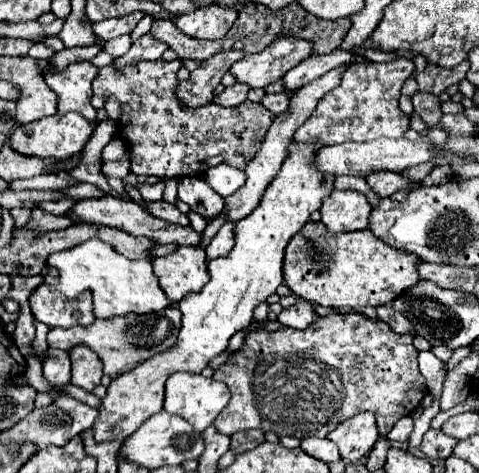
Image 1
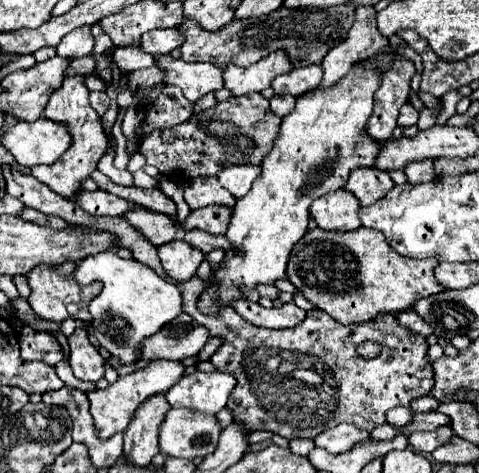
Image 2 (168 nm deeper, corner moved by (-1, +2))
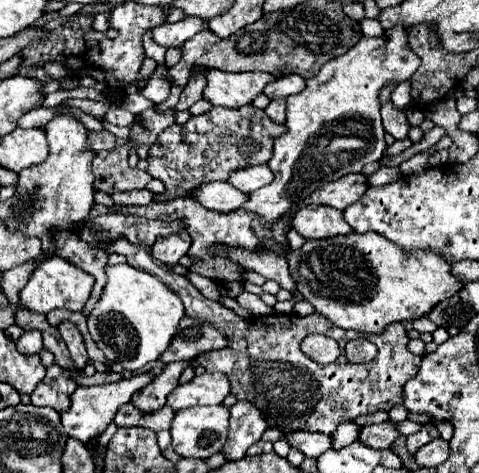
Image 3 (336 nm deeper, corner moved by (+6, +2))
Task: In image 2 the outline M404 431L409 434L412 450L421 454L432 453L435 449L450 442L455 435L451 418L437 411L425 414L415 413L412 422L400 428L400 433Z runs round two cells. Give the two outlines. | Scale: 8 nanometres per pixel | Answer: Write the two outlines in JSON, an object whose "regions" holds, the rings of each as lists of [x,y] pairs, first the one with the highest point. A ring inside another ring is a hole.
{"regions":[[[[432,411],[423,414],[414,414],[412,422],[406,427],[400,428],[400,433],[406,431],[410,434],[416,431],[432,431],[441,427],[452,427],[452,420],[446,414]]],[[[441,427],[432,431],[416,431],[409,434],[409,444],[413,447],[412,450],[427,454],[450,442],[454,435],[452,427]]]]}

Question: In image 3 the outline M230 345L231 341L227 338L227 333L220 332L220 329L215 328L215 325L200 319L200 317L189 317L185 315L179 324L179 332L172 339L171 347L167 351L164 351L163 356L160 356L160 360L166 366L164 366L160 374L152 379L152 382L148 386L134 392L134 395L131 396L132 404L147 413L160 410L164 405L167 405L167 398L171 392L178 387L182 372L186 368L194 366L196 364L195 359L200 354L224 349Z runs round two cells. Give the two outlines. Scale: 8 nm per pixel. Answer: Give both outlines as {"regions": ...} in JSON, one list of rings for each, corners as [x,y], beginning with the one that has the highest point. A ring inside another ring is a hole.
{"regions":[[[[185,315],[179,324],[179,332],[172,339],[171,347],[164,351],[160,360],[165,364],[192,360],[204,352],[224,349],[230,345],[227,333],[220,332],[215,325],[200,317]]],[[[195,359],[165,364],[162,372],[148,386],[134,392],[131,396],[132,404],[147,413],[160,410],[167,405],[168,396],[178,387],[182,372],[195,364]]]]}

